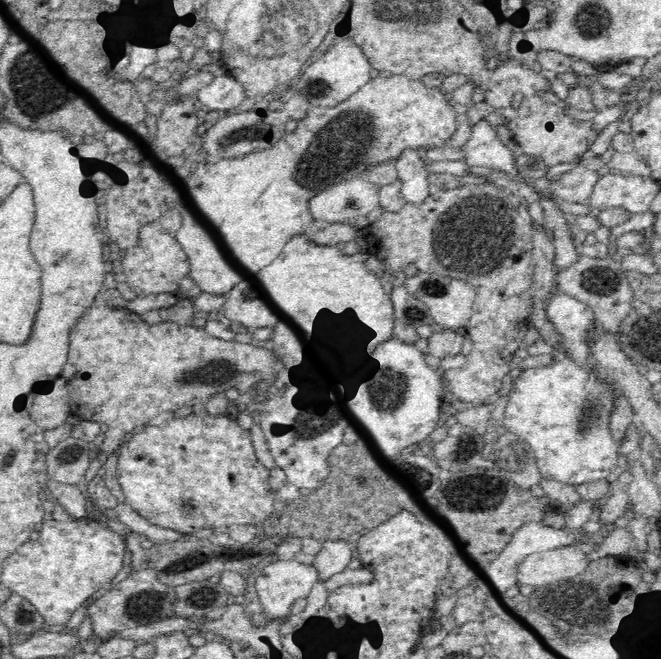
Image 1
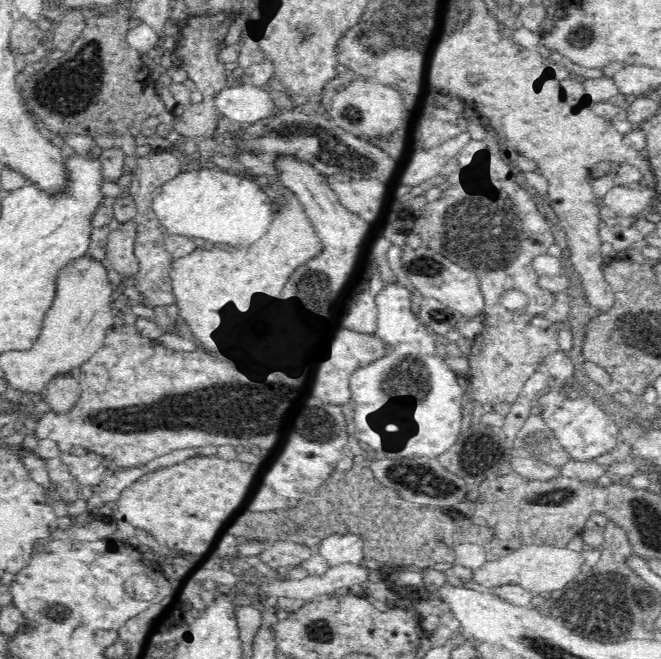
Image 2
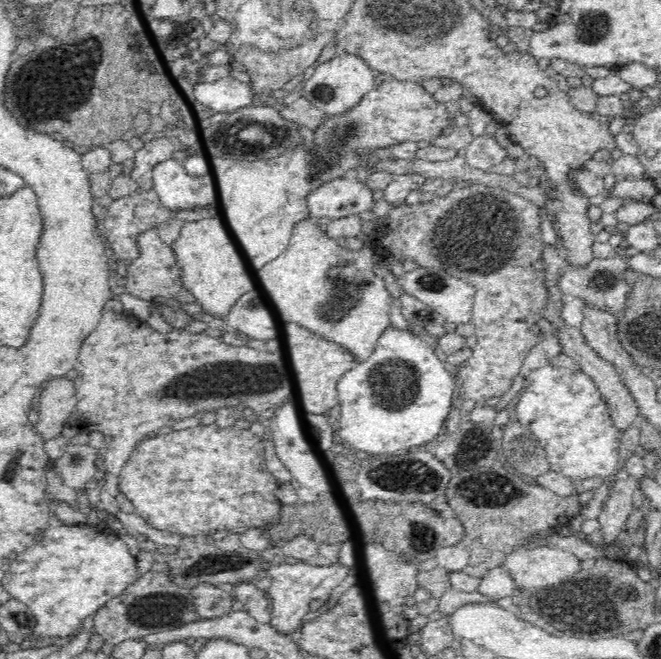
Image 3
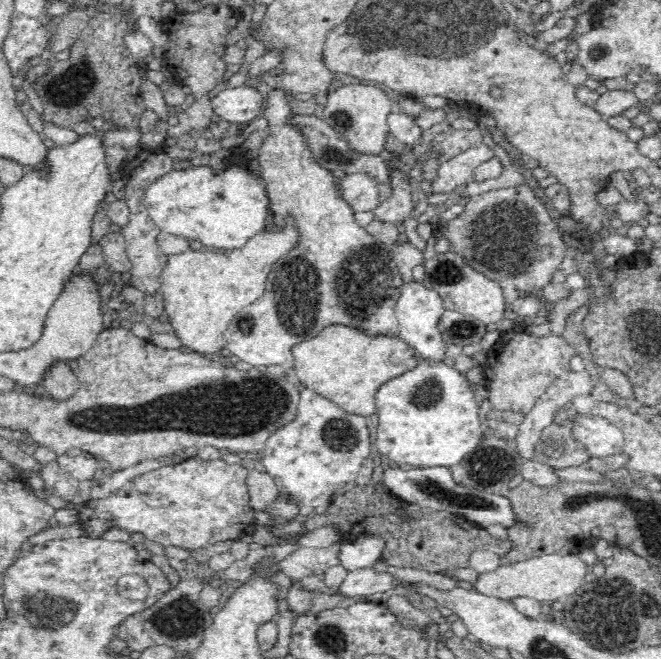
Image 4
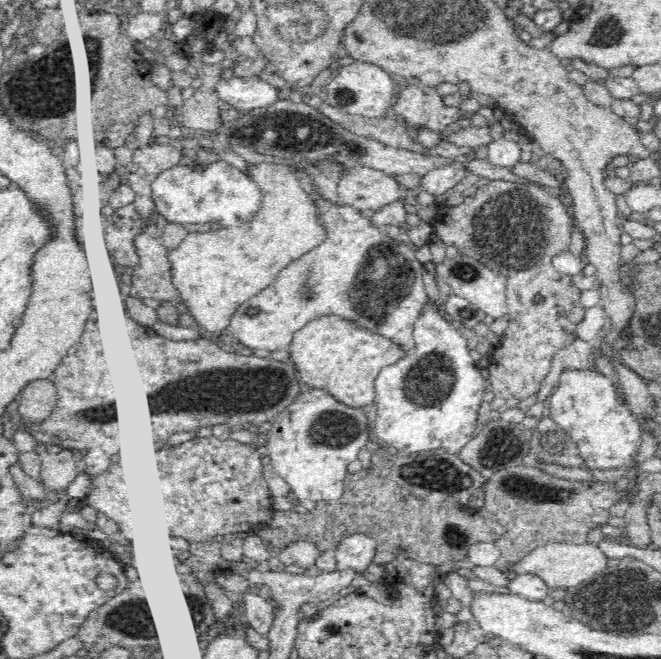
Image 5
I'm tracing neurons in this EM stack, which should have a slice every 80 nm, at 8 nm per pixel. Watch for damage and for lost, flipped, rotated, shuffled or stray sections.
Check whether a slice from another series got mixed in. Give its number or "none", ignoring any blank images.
none

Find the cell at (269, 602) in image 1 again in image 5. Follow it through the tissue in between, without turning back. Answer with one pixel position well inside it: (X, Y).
(290, 589)

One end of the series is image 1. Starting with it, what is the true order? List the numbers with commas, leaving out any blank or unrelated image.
1, 3, 5, 2, 4

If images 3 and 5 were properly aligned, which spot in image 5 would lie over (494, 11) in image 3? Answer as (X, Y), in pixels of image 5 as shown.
(506, 8)

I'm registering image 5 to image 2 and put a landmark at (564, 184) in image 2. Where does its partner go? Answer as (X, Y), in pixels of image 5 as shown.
(588, 187)

